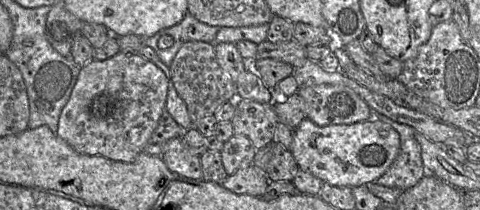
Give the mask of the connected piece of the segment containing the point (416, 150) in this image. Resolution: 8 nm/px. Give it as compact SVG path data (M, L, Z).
M370 109L372 115L368 121L381 121L389 124L400 137L400 151L388 170L375 183L398 188L402 191L413 187L424 176L420 145L415 139L413 127L395 122L388 117Z

